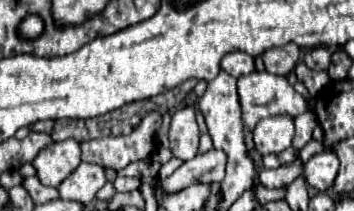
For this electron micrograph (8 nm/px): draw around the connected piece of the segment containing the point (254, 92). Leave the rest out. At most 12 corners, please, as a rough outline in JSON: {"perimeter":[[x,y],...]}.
{"perimeter":[[252,71],[238,77],[250,131],[270,115],[296,117],[304,97],[288,79]]}

